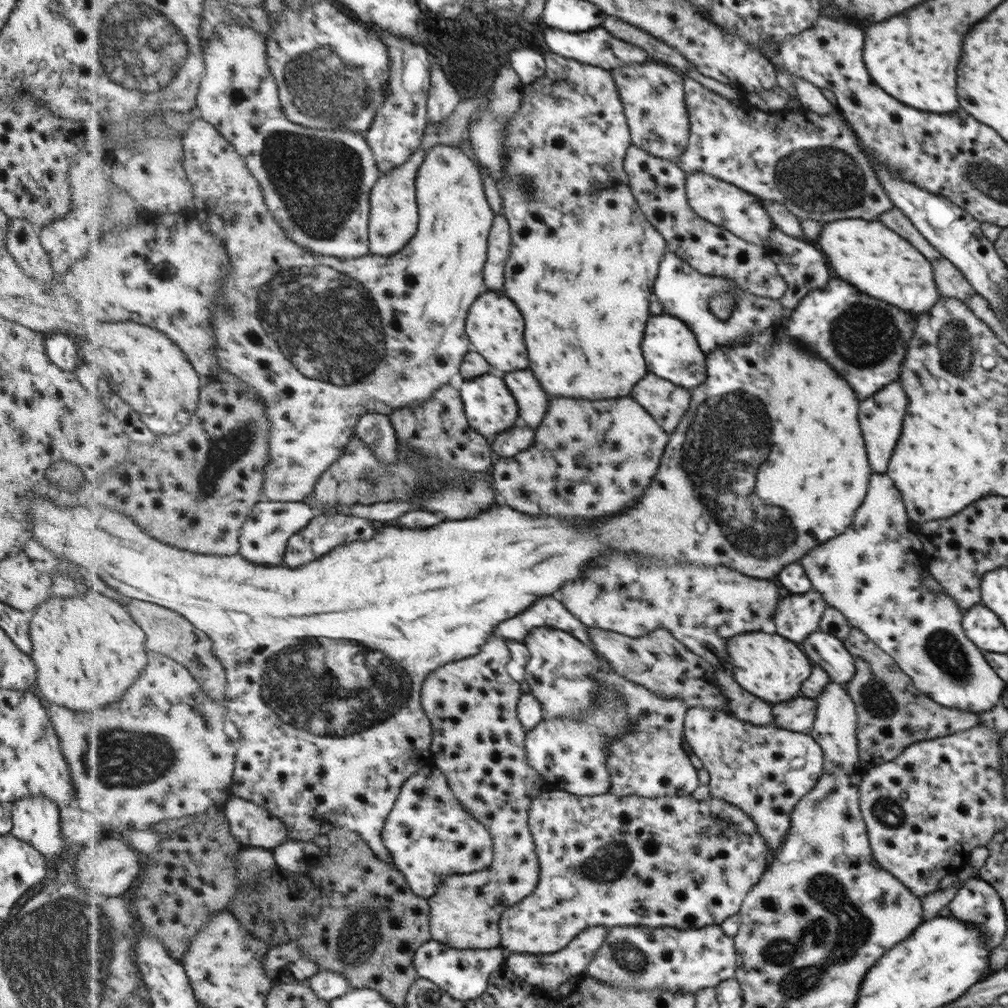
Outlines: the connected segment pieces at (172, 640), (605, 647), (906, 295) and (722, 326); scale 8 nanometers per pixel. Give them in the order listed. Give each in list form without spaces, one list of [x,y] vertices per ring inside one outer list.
[[[133,599],[130,602],[130,612],[133,614],[133,618],[137,620],[136,623],[140,624],[146,632],[149,651],[159,652],[174,658],[177,662],[186,666],[200,682],[204,693],[225,705],[228,683],[226,668],[214,655],[214,642],[207,633],[199,630],[188,618],[177,611],[151,602]]]
[[[589,627],[590,637],[595,649],[604,655],[613,670],[632,680],[635,684],[643,684],[664,698],[679,698],[690,708],[705,707],[729,711],[727,695],[716,681],[716,666],[693,652],[683,642],[679,642],[667,628],[657,628],[657,632],[633,638],[620,632]]]
[[[833,220],[825,223],[813,243],[841,280],[849,280],[849,284],[867,296],[884,300],[914,316],[931,310],[940,298],[933,282],[931,265],[925,257],[903,237],[877,220]]]
[[[668,251],[660,266],[654,294],[663,304],[665,313],[684,320],[693,329],[703,352],[709,355],[721,347],[736,346],[737,343],[745,344],[753,335],[771,327],[775,320],[786,317],[787,311],[779,300],[741,291],[733,314],[727,320],[721,320],[721,317],[712,311],[713,297],[722,292],[732,292],[733,288],[736,288],[733,279],[705,276],[688,261]]]

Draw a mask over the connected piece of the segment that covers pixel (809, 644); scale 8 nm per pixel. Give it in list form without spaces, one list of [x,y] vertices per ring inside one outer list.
[[[819,630],[812,632],[801,641],[801,648],[809,654],[809,660],[828,674],[831,683],[842,685],[854,675],[853,657],[833,635]]]

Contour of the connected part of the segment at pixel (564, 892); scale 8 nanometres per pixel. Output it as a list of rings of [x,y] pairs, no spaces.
[[[548,788],[533,801],[530,810],[529,826],[536,840],[536,851],[541,865],[541,878],[536,891],[529,897],[511,906],[501,914],[499,932],[500,946],[508,953],[517,952],[533,955],[545,955],[567,949],[581,932],[589,927],[675,927],[681,931],[721,925],[725,920],[738,915],[753,887],[763,878],[768,866],[768,845],[764,837],[757,832],[752,816],[738,806],[715,796],[698,801],[691,795],[664,796],[650,799],[639,795],[619,796],[611,792],[597,796],[579,796],[559,788]]]

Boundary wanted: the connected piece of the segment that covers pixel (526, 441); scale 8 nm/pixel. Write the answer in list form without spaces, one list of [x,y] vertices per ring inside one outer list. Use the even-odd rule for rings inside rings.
[[[522,422],[516,424],[513,429],[501,433],[491,441],[495,449],[496,458],[510,458],[528,450],[536,440],[537,429],[532,426],[525,426]]]

